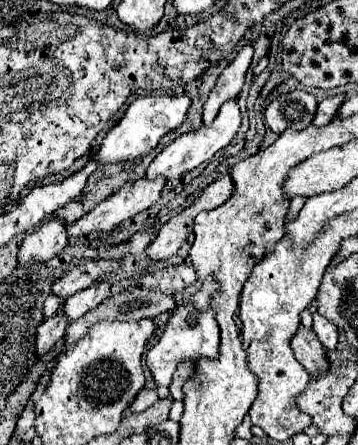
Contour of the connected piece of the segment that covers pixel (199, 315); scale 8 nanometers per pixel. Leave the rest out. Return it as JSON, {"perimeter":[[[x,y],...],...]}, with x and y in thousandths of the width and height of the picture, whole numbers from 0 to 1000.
{"perimeter":[[[573,631],[573,640],[561,645],[561,658],[550,658],[550,667],[539,667],[539,685],[511,690],[506,681],[494,685],[494,694],[483,699],[478,721],[466,726],[466,739],[455,748],[455,757],[444,762],[444,771],[433,780],[416,784],[411,793],[411,825],[427,843],[427,856],[439,865],[461,865],[472,870],[478,861],[478,843],[489,838],[494,820],[517,807],[545,807],[545,802],[606,802],[606,784],[612,784],[612,739],[606,739],[606,721],[595,712],[595,699],[584,694],[584,676],[589,663],[606,654],[606,631]]]}

